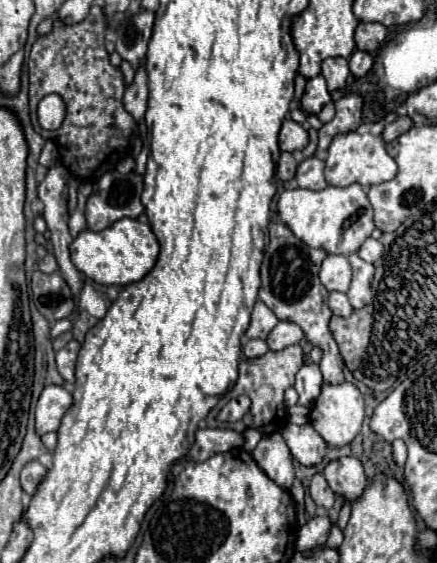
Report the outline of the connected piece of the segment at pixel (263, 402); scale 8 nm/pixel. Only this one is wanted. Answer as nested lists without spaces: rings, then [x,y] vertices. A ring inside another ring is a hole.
[[[296,344],[296,346],[288,346],[280,352],[266,352],[264,356],[260,358],[254,358],[254,360],[242,360],[240,362],[240,376],[238,376],[238,382],[236,386],[218,402],[218,406],[208,414],[206,422],[208,422],[208,428],[210,428],[210,420],[218,416],[220,408],[236,398],[236,396],[248,396],[252,400],[250,404],[250,410],[248,414],[242,418],[242,424],[246,428],[256,428],[260,430],[262,434],[272,434],[272,432],[278,432],[286,426],[286,406],[284,406],[284,390],[290,388],[294,384],[294,376],[296,372],[300,370],[300,366],[304,364],[304,354],[302,354],[302,348]]]

